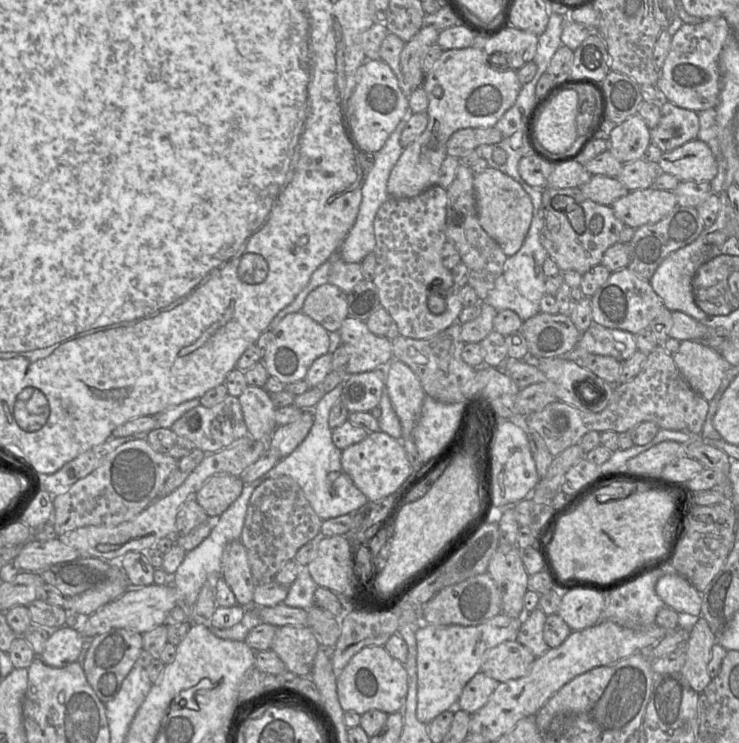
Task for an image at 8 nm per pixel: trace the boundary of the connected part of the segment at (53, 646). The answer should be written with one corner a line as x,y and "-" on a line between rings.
64,625
51,632
37,657
48,666
63,668
78,660
84,639
81,633

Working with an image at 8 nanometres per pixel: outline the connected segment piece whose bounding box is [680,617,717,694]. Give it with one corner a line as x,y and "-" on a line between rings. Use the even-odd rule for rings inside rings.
698,617
690,632
685,663
680,673
699,694
711,681
707,667
715,643
717,636
711,631
707,621

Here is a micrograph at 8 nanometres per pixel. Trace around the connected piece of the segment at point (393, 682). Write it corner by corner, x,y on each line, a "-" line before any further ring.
367,646
359,650
336,678
339,703
344,710
359,715
371,710
386,714
401,712
407,699
408,675
404,664
392,657
384,646

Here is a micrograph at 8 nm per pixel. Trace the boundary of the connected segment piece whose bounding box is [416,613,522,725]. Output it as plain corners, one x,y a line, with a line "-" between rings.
503,613
472,626
422,623
416,632
418,720
428,725
442,712
453,709
466,684
480,672
484,654
502,642
516,640
521,624
522,618

